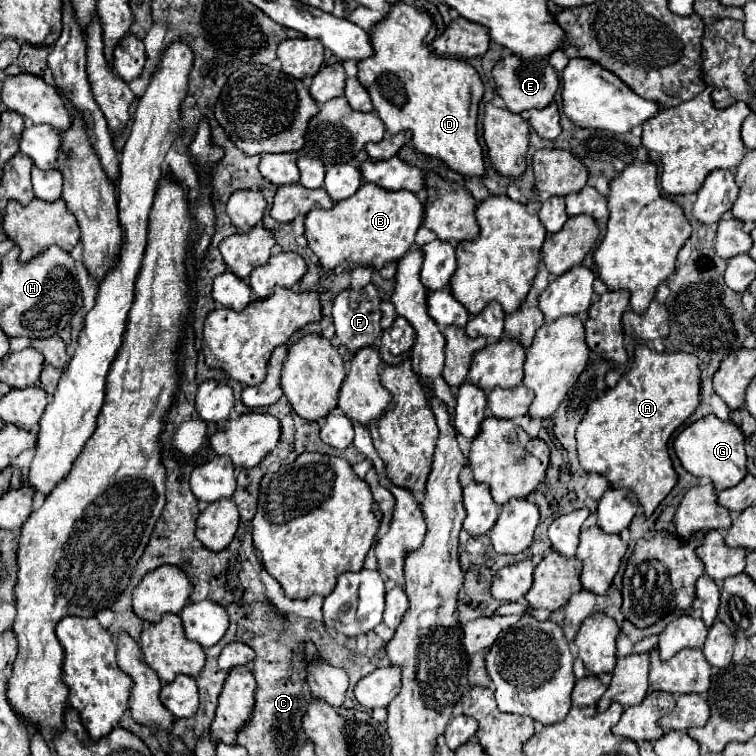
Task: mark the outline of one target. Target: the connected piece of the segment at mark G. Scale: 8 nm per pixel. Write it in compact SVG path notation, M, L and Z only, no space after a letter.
M704 416L694 424L686 426L674 440L674 452L680 458L686 472L702 478L708 476L716 488L716 492L726 490L738 484L746 476L746 452L744 452L744 434L742 430L726 420L718 420L716 416Z

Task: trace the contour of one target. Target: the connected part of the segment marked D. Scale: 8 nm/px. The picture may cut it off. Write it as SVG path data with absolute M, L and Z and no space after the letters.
M404 2L392 4L384 20L380 24L374 24L374 28L370 30L370 44L374 48L374 54L358 62L358 80L372 96L374 112L382 118L390 134L398 134L400 130L412 130L414 146L422 154L440 158L462 176L482 176L484 158L482 158L482 146L478 144L476 136L478 132L476 120L478 120L478 104L484 96L484 84L478 72L468 62L434 54L432 50L434 38L426 36L432 24L432 18L418 6L410 6Z

